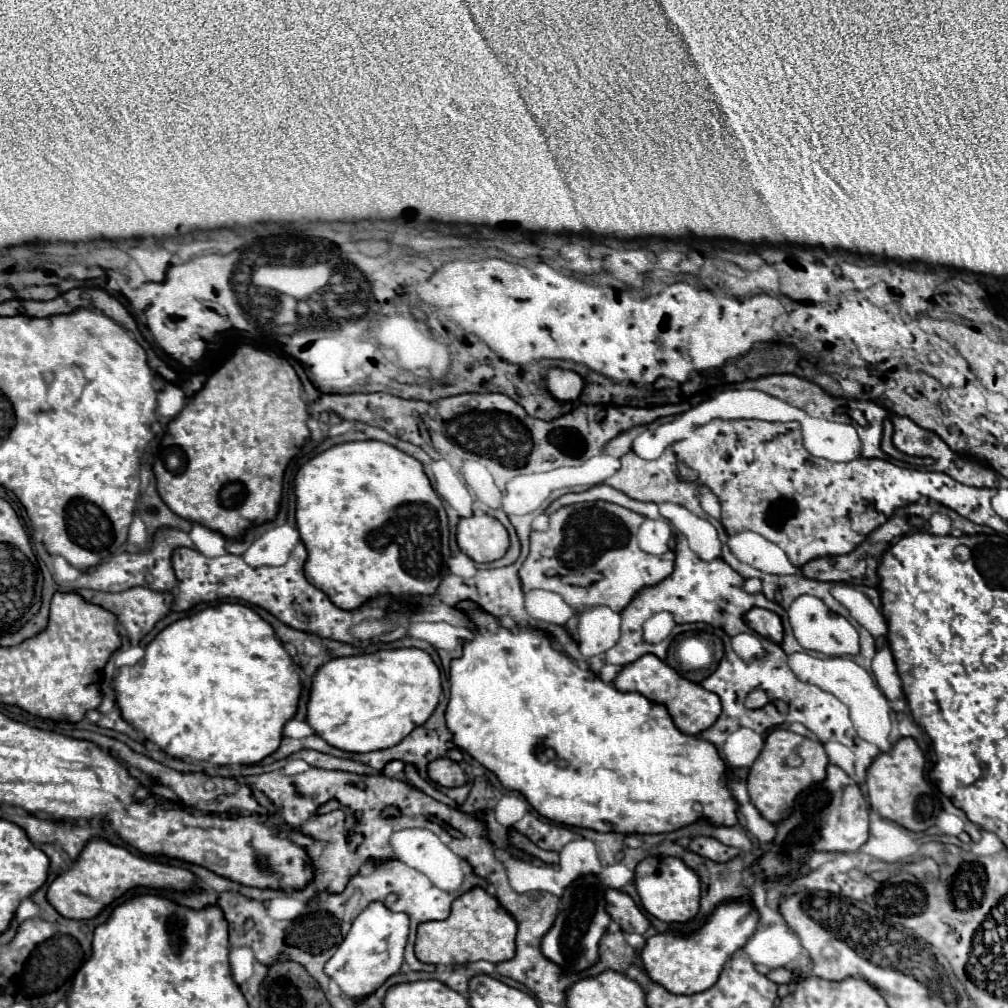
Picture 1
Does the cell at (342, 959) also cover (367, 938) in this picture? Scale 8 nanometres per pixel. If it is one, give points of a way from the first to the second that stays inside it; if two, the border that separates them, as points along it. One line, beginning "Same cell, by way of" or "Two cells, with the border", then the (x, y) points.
Same cell, by way of (345, 952)

